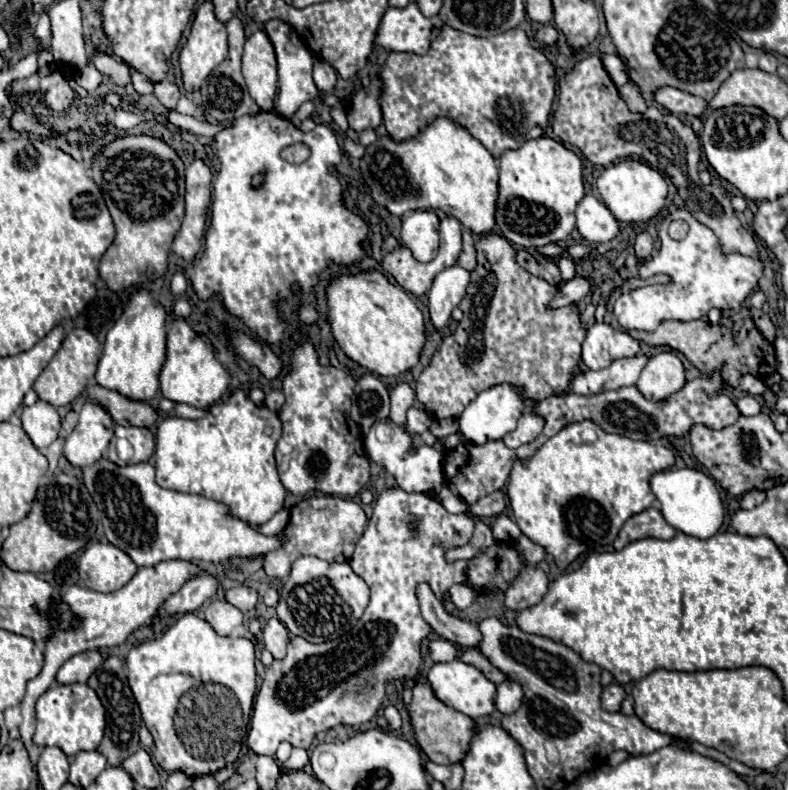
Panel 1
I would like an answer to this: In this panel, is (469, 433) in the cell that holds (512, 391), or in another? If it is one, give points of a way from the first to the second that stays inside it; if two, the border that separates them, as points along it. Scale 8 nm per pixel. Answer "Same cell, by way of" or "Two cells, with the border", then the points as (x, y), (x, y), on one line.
Same cell, by way of (497, 419)

